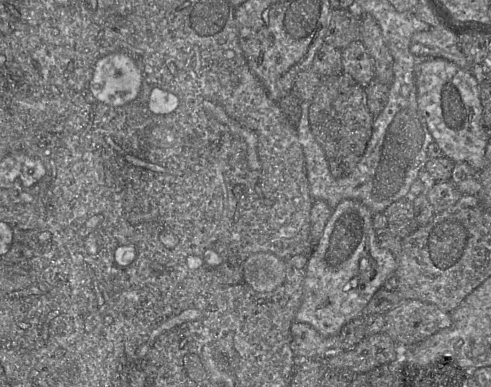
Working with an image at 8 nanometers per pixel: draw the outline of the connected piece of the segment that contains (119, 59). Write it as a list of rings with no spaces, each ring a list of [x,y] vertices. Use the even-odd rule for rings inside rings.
[[[114,52],[95,63],[90,91],[102,103],[122,106],[138,97],[141,85],[142,75],[135,61],[123,52]]]

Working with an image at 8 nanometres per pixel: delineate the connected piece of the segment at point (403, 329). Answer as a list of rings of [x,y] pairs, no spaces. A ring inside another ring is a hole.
[[[403,300],[385,313],[385,330],[400,347],[410,347],[452,324],[451,315],[421,300]]]

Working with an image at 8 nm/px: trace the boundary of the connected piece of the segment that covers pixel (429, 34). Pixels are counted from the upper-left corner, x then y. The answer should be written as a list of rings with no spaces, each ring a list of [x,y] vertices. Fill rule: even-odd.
[[[441,24],[428,31],[414,33],[410,51],[419,58],[443,58],[464,70],[473,70],[459,47],[458,36]]]

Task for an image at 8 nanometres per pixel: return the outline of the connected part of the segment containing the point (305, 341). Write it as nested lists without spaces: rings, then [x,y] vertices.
[[[294,321],[290,329],[291,349],[296,357],[326,358],[341,350],[339,334],[325,337],[311,325]]]

